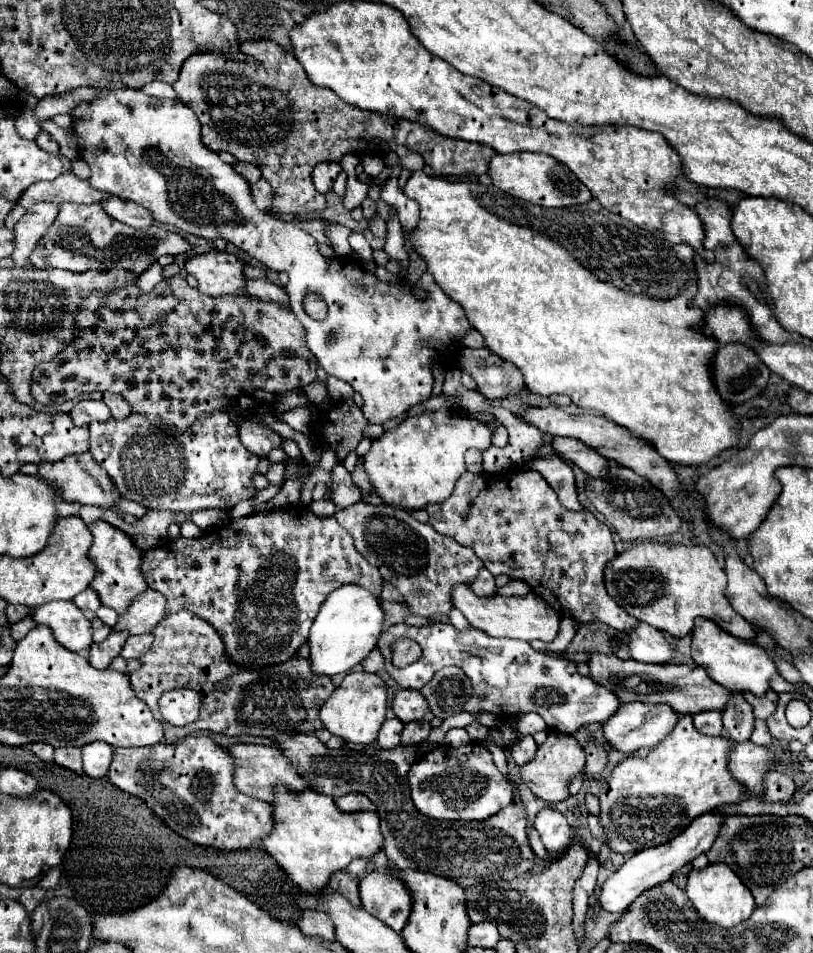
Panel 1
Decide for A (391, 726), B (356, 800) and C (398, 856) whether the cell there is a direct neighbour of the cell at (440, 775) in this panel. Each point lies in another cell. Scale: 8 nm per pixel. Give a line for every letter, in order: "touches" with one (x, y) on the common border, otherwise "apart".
A: apart
B: apart
C: touches (444, 819)

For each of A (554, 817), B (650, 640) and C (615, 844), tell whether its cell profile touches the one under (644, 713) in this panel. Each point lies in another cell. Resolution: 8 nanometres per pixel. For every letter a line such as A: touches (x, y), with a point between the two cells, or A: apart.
A: apart
B: apart
C: touches (667, 733)

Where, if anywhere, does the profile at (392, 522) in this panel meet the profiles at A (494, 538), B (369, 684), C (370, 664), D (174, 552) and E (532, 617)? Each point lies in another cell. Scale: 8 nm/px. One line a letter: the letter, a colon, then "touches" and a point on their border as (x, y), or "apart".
A: touches (458, 542)
B: apart
C: apart
D: touches (357, 549)
E: touches (452, 588)

